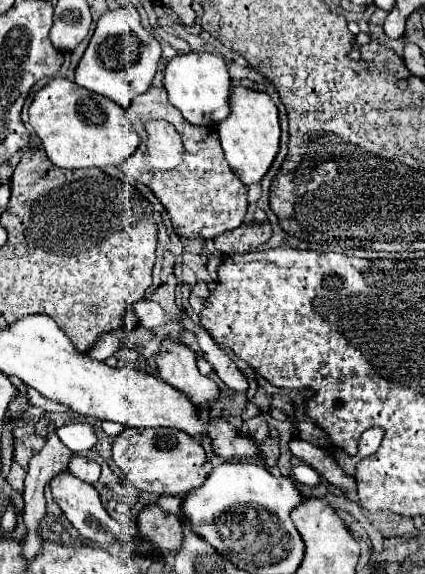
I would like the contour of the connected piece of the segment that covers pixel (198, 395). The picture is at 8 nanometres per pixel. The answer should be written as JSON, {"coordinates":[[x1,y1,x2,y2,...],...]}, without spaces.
{"coordinates":[[163,337,157,355,157,371,163,381,187,393,197,407,203,407,217,399,219,389,209,377,203,377,197,371,197,357,199,355,185,343]]}

